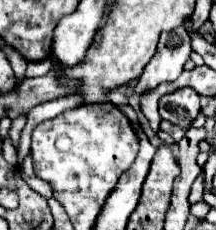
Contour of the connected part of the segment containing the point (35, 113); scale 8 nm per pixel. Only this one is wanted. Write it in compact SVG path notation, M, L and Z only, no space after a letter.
M69 95L44 102L32 108L27 115L27 122L24 131L22 131L22 139L20 139L20 147L18 147L18 159L20 159L20 163L28 155L28 149L30 149L31 145L31 135L37 125L56 117L66 110L83 104L84 99L81 95Z

